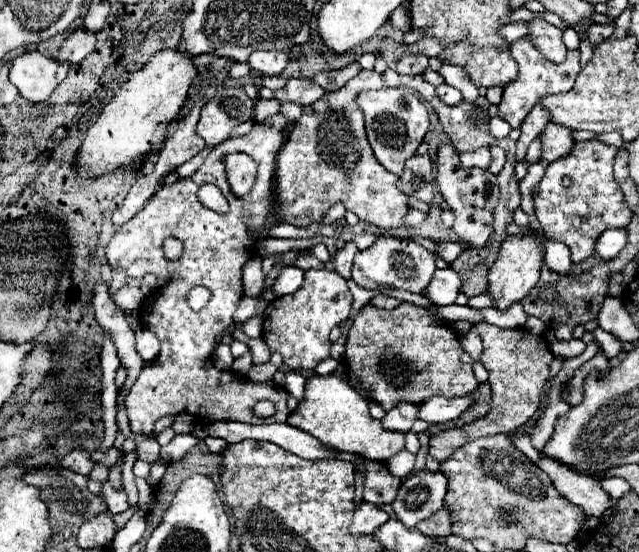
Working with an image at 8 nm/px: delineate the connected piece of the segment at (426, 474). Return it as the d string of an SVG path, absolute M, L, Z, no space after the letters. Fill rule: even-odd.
M419 469L403 481L391 507L405 527L415 529L419 521L431 517L443 507L445 493L447 477L441 471L433 473L429 469Z

